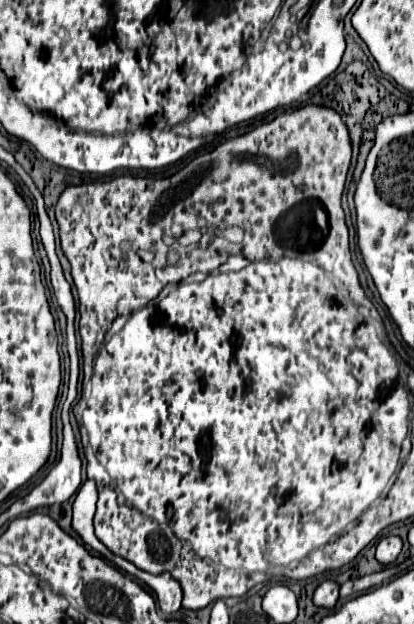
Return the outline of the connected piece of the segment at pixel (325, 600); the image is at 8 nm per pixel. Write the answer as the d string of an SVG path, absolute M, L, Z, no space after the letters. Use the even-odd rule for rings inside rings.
M322 582L316 592L314 592L314 604L320 606L320 608L334 608L336 600L338 600L338 584L336 582Z

